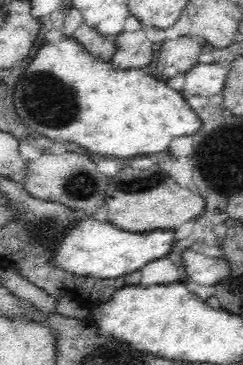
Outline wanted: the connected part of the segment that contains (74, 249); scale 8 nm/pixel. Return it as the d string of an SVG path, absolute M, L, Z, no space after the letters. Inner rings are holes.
M93 217L80 219L77 224L73 224L61 239L59 247L55 249L55 255L51 257L51 262L55 267L67 271L75 276L90 276L95 279L116 279L126 274L133 274L140 271L149 261L166 258L171 252L175 241L175 229L155 229L148 233L131 233L127 230L116 228L108 221L95 220Z

